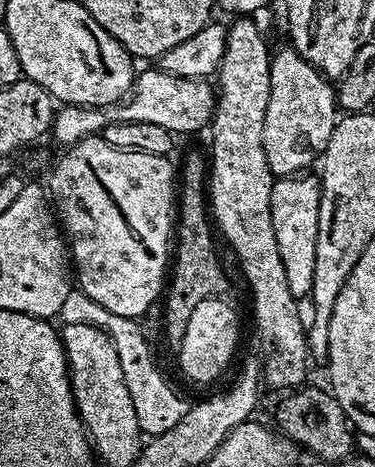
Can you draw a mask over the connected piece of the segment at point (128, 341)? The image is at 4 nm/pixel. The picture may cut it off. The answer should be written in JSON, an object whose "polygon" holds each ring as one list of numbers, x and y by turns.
{"polygon":[[72,287,69,291,57,317,62,324,93,324,110,336,114,348,117,349,118,361,124,374,125,385,128,386,129,397,132,398,133,409,136,410,139,430,143,434,149,437,163,434,179,423,188,411,188,402,185,403,163,377,150,349,150,340,143,337,138,320,109,313,78,287]]}

